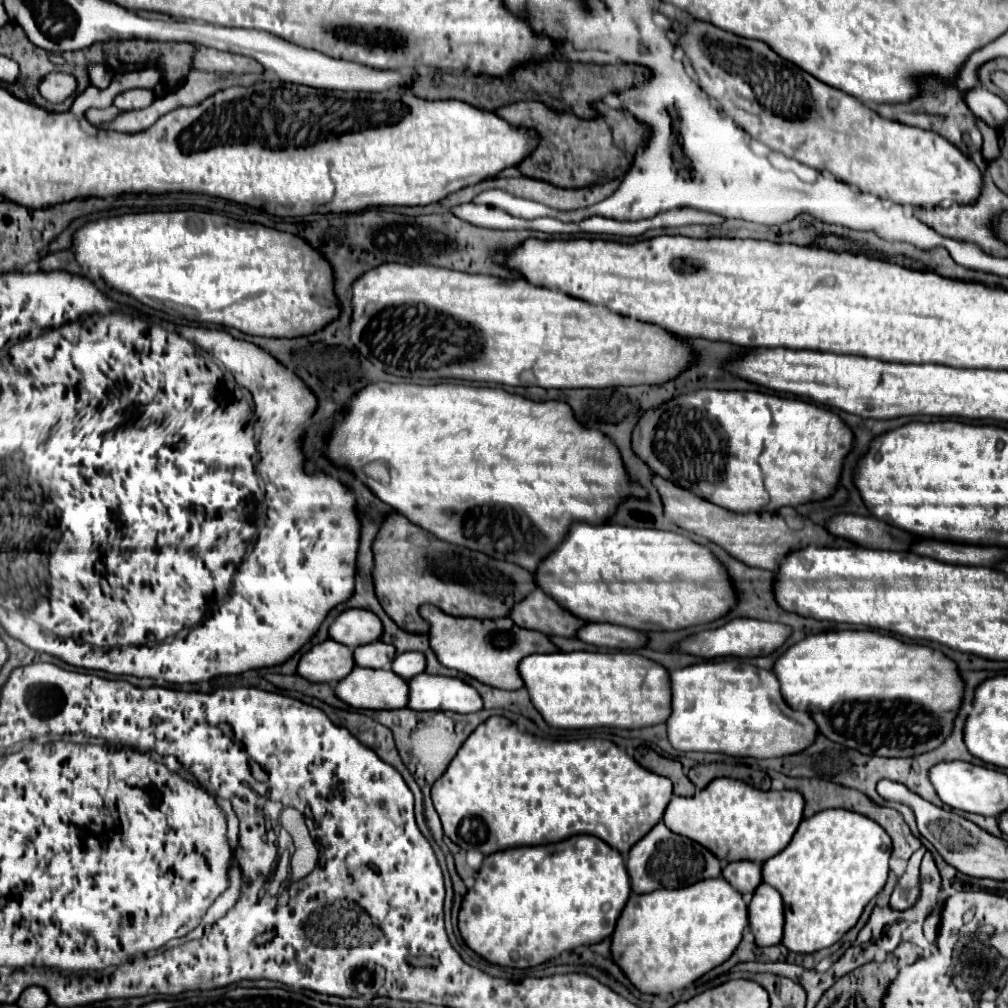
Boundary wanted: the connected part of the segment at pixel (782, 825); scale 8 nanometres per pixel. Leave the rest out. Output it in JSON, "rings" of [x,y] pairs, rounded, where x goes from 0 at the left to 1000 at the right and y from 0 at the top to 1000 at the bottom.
{"rings":[[[710,772],[688,790],[669,790],[659,806],[667,825],[702,839],[716,855],[748,853],[758,855],[772,847],[786,833],[798,806],[798,792],[790,784],[756,786],[736,774]]]}

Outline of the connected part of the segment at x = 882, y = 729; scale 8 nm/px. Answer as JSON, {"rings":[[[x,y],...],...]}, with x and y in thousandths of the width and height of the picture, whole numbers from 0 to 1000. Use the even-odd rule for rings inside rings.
{"rings":[[[835,625],[800,631],[770,653],[766,667],[774,677],[778,696],[788,704],[802,704],[819,732],[855,748],[889,752],[931,742],[944,724],[944,714],[952,702],[956,685],[948,659],[933,645],[897,639],[887,631],[867,625]]]}

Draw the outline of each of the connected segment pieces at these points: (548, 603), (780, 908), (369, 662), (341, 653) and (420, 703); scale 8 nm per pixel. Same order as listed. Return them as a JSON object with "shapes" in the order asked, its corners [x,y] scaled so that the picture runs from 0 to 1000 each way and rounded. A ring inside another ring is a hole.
{"shapes":[[[[538,585],[526,587],[516,599],[510,599],[504,609],[516,623],[534,625],[542,631],[571,631],[573,623],[579,615],[567,611],[560,603],[556,603],[546,591]]],[[[754,877],[742,897],[744,923],[752,938],[768,938],[776,935],[778,923],[778,893],[764,877]]],[[[371,635],[367,639],[359,639],[359,641],[351,643],[353,661],[359,661],[359,663],[381,663],[381,665],[385,665],[391,651],[393,651],[393,643],[389,643],[389,639],[377,637],[377,635]]],[[[321,635],[312,639],[306,647],[298,651],[294,669],[308,677],[331,679],[333,675],[341,673],[349,663],[351,663],[349,643],[333,635]]],[[[413,669],[405,675],[405,702],[409,704],[448,704],[456,708],[478,702],[476,688],[456,673]]]]}

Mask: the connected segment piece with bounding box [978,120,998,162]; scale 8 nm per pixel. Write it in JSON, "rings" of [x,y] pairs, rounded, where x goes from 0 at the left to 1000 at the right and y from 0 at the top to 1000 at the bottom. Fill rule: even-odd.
{"rings":[[[970,119],[970,123],[972,123],[974,135],[976,135],[976,141],[978,141],[978,161],[982,161],[982,159],[990,157],[990,135],[986,135],[986,131],[976,121]]]}

